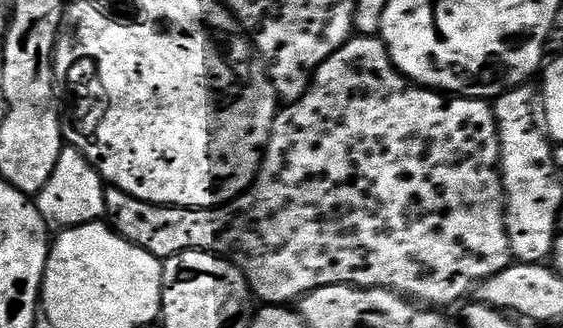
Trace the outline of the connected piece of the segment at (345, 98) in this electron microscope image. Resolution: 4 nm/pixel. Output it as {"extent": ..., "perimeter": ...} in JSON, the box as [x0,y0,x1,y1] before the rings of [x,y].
{"extent":[105,35,513,307],"perimeter":[[[376,35],[373,37],[352,36],[333,55],[329,55],[329,59],[325,59],[325,63],[321,63],[321,67],[315,73],[315,80],[311,86],[305,91],[305,95],[300,97],[298,101],[292,101],[284,104],[279,112],[275,114],[275,122],[271,128],[271,138],[267,141],[267,148],[263,150],[263,159],[259,163],[259,173],[255,176],[255,181],[250,187],[239,197],[235,197],[232,201],[225,205],[218,205],[212,209],[182,209],[176,205],[151,205],[148,201],[137,199],[133,195],[129,195],[125,191],[111,187],[105,192],[105,217],[112,229],[119,233],[125,239],[132,241],[137,247],[141,247],[145,251],[149,251],[154,257],[166,259],[184,253],[190,249],[197,251],[205,251],[213,253],[220,257],[227,258],[232,265],[236,265],[238,269],[245,275],[247,285],[251,288],[252,294],[256,298],[263,300],[264,306],[282,305],[298,302],[309,291],[317,291],[317,287],[333,287],[334,285],[358,285],[360,289],[391,289],[394,293],[401,293],[404,297],[416,302],[422,303],[424,306],[431,307],[447,307],[443,305],[455,305],[462,297],[470,298],[476,285],[480,285],[485,279],[489,279],[493,275],[497,275],[497,271],[505,271],[505,267],[509,267],[513,263],[511,255],[511,244],[509,243],[509,235],[507,234],[507,224],[505,223],[505,198],[503,195],[503,175],[501,172],[501,158],[499,155],[499,124],[495,118],[494,108],[486,100],[477,97],[464,97],[462,95],[444,95],[442,92],[426,88],[410,81],[408,77],[404,77],[395,64],[391,62],[391,56],[387,50],[387,45],[383,38]]]}

